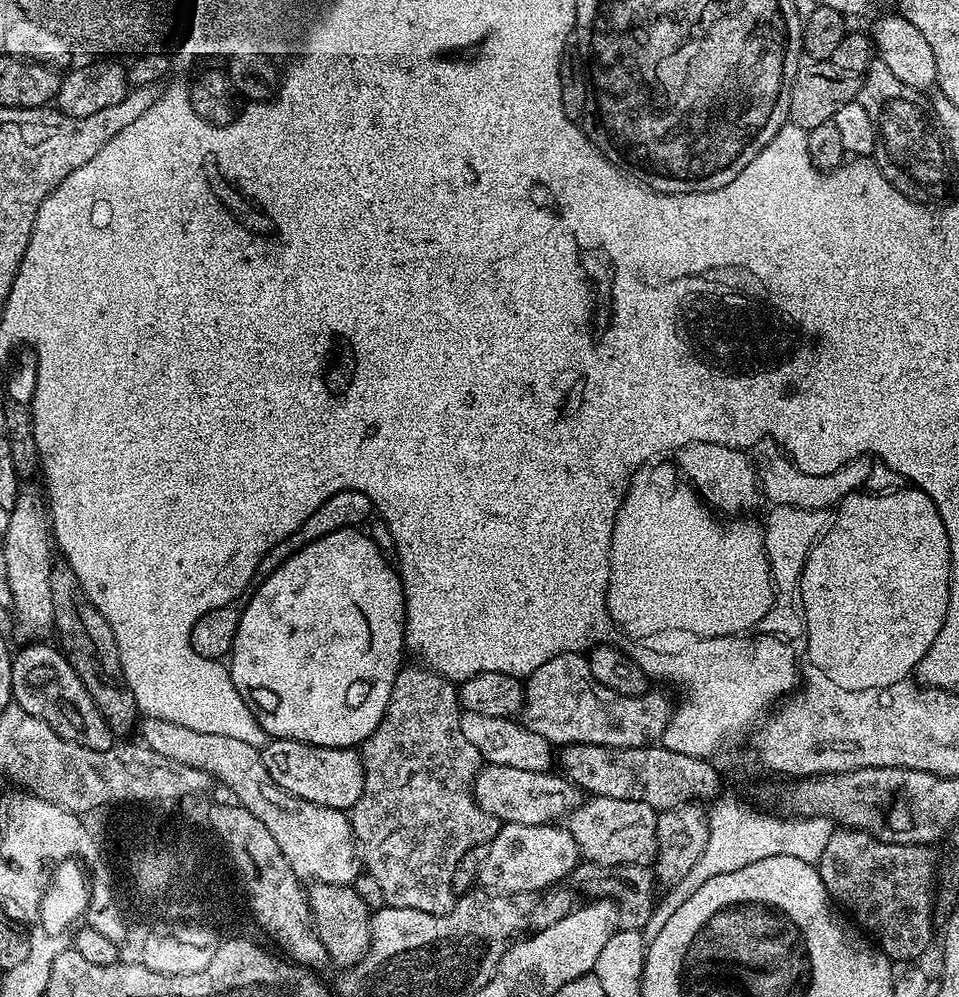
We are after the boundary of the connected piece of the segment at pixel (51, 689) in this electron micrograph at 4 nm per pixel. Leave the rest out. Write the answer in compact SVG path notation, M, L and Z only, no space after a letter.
M28 644L25 648L15 649L12 658L12 698L15 704L22 706L26 714L34 714L34 718L42 718L50 730L57 732L62 738L74 742L78 746L86 746L90 750L110 750L114 743L114 729L106 722L106 718L94 706L94 698L86 690L82 678L70 666L59 647L48 644Z

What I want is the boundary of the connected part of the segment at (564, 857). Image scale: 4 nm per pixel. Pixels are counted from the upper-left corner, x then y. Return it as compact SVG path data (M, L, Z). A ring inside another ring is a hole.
M504 824L486 851L480 864L481 885L500 894L551 889L563 876L571 877L582 856L567 827L556 824Z

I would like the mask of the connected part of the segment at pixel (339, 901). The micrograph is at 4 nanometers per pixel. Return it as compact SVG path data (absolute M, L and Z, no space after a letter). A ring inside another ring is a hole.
M312 884L306 892L318 938L326 946L329 961L343 970L355 968L371 942L370 907L354 889L346 884Z

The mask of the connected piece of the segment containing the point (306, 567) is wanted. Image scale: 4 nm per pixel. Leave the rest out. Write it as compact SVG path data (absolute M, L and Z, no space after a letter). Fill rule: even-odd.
M343 528L337 532L318 538L307 544L289 558L282 567L274 570L259 582L260 589L243 605L240 613L238 634L232 643L230 671L238 694L256 713L256 721L264 727L269 737L281 740L301 740L314 746L331 748L356 748L363 745L364 739L380 725L386 706L390 702L392 687L402 667L400 655L405 655L404 643L404 586L400 582L397 569L388 565L389 558L378 545L363 531L356 528Z

